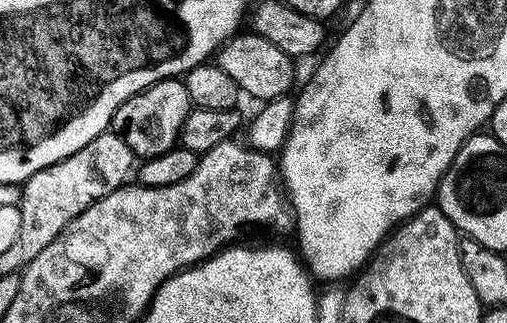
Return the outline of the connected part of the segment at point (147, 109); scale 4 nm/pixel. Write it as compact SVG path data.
M182 78L162 79L129 97L111 118L110 130L115 132L125 145L140 160L152 159L161 153L169 153L179 143L179 134L185 119L193 109L187 87Z

